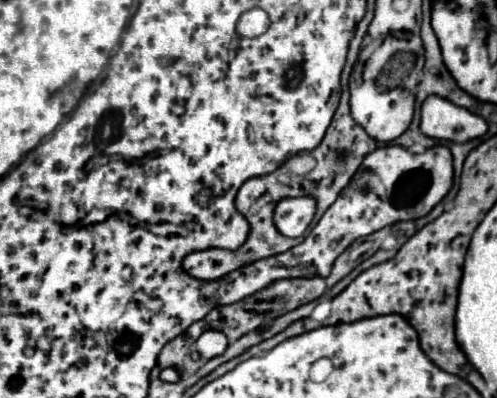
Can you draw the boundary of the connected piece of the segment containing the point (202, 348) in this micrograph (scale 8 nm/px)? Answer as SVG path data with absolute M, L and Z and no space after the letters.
M206 330L206 332L198 338L198 342L196 342L196 348L198 348L200 356L206 358L206 360L222 354L222 352L226 350L226 346L228 346L226 336L224 336L222 332L216 332L216 330Z

